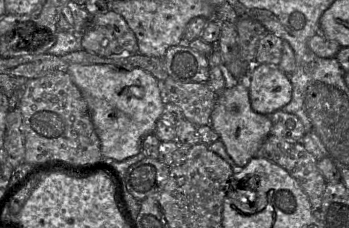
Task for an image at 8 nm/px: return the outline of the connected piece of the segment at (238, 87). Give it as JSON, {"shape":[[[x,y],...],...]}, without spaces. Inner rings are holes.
{"shape":[[[247,79],[232,81],[217,96],[216,104],[211,114],[210,125],[218,133],[227,153],[239,167],[244,167],[261,147],[265,139],[271,134],[272,121],[269,115],[255,112],[250,103]]]}

